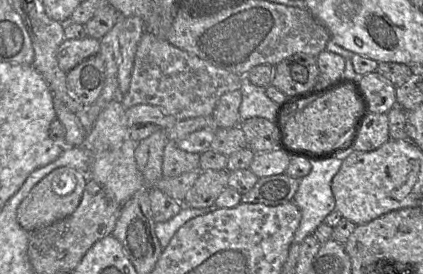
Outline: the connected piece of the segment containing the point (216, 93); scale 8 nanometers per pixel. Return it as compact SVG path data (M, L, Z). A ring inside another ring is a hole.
M145 31L137 46L129 89L126 93L121 94L118 99L125 109L140 104L152 105L159 107L163 112L181 121L211 116L222 95L240 89L241 79L242 76L216 67L195 55L173 46L166 39L160 39Z

